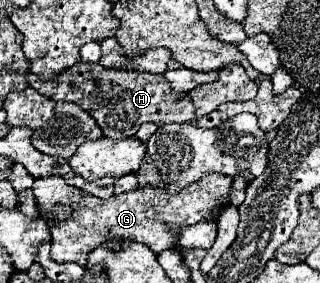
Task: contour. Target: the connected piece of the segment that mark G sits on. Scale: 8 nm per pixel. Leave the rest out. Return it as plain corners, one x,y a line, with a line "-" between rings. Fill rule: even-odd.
214,173
192,183
178,195
170,195
168,191
158,187
144,187
144,189
134,189
122,195
112,195
110,199
98,199
98,197
90,197
82,189
66,185
62,177
36,179
32,189
38,201
38,211
48,219
48,225
50,225
52,261
78,263
86,267
88,253
108,241
144,243
154,253
175,248
175,233
182,225
194,225
198,221
218,217
218,213
228,205
230,185
232,185
232,177
-
56,205
70,205
72,207
70,217
64,221
56,221
52,215

